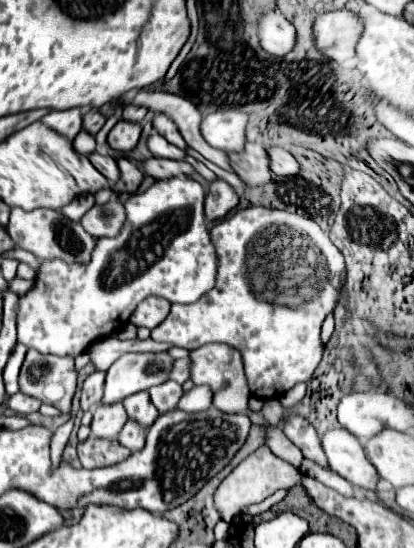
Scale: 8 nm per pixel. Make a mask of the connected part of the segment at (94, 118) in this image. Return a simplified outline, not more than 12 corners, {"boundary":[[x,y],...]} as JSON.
{"boundary":[[100,112],[84,114],[84,130],[98,134],[106,122]]}

